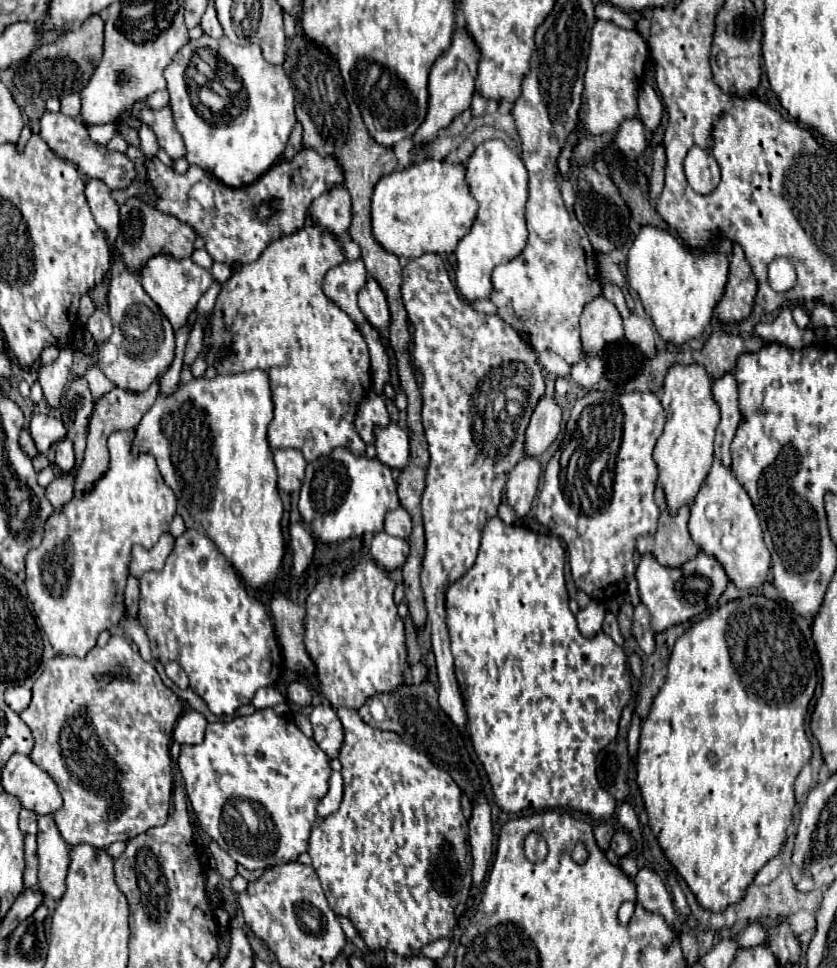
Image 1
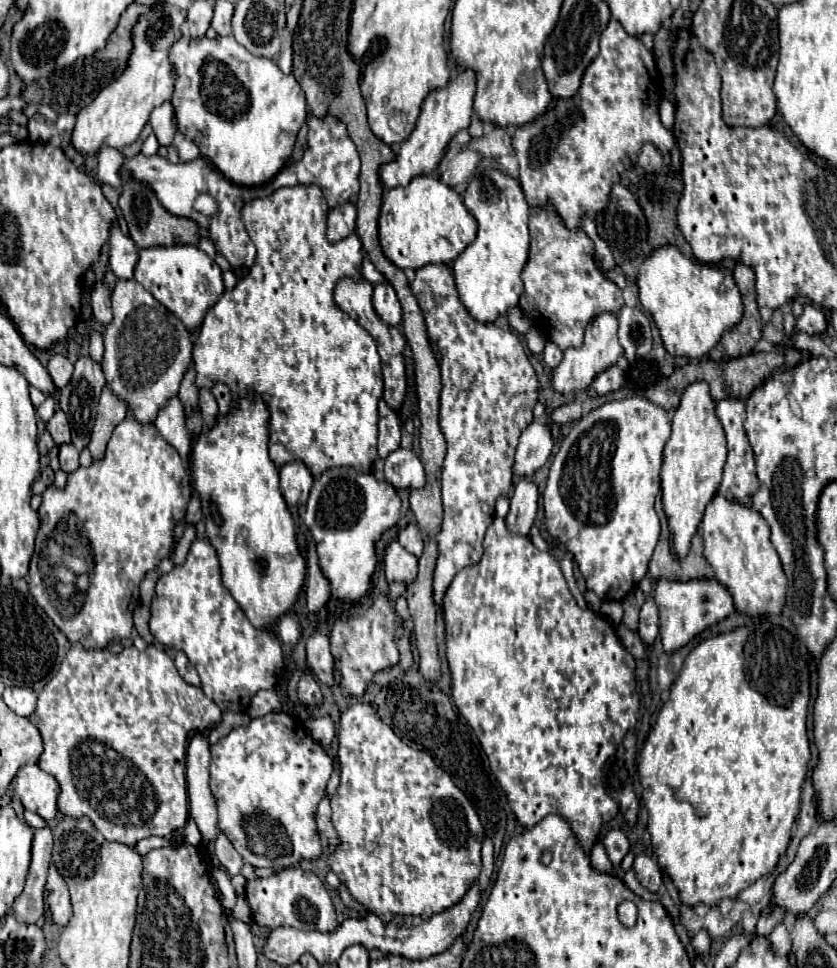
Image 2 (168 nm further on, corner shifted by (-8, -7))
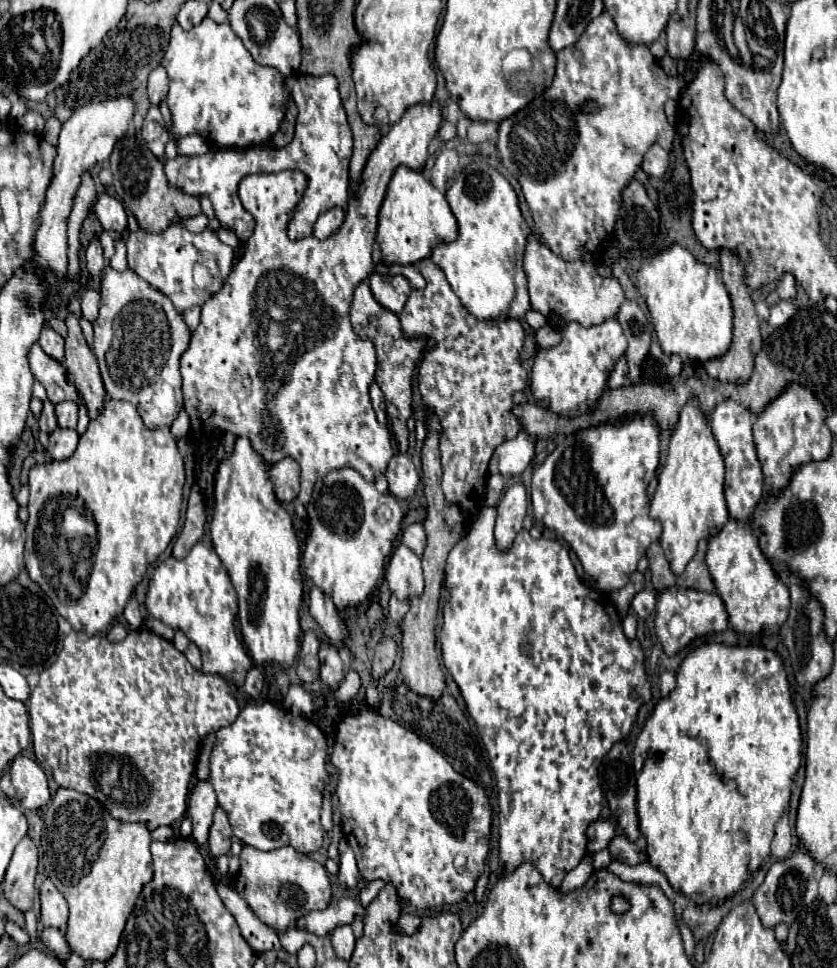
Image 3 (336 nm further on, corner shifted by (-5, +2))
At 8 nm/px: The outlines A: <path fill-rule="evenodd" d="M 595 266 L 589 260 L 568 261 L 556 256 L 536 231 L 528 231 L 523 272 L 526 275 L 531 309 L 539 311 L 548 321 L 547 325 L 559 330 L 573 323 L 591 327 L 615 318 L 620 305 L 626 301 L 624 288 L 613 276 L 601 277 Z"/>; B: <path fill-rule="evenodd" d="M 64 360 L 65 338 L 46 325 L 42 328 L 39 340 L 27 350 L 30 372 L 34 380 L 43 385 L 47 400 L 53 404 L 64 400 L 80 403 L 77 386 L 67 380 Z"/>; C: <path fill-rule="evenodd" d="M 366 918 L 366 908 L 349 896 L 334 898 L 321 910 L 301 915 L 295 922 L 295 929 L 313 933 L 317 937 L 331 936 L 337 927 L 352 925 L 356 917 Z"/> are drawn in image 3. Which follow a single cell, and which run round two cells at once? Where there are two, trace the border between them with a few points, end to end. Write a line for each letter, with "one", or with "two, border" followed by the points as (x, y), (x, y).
A: one
B: two, border (37, 341), (39, 347), (47, 355), (62, 364)
C: one

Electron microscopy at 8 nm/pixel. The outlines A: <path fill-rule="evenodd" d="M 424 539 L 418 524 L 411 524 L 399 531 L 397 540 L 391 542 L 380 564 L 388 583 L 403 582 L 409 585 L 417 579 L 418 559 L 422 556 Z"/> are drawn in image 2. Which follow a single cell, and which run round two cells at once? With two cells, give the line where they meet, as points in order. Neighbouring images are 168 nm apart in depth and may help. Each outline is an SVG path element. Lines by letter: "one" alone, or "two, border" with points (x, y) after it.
A: two, border (396, 541), (407, 550), (418, 558)

